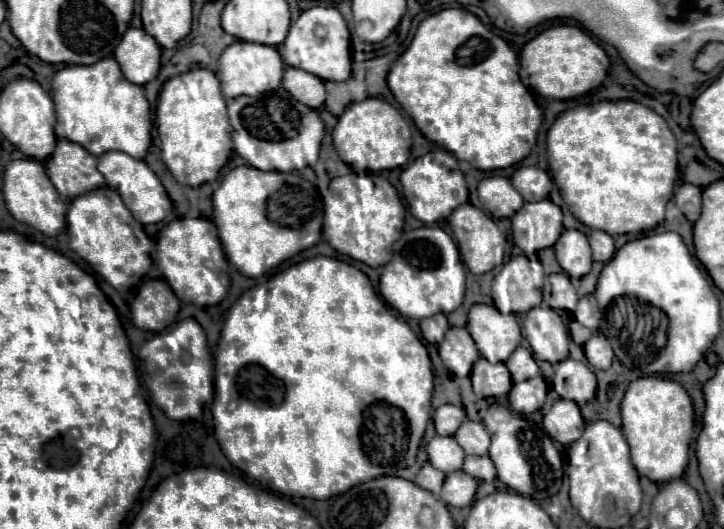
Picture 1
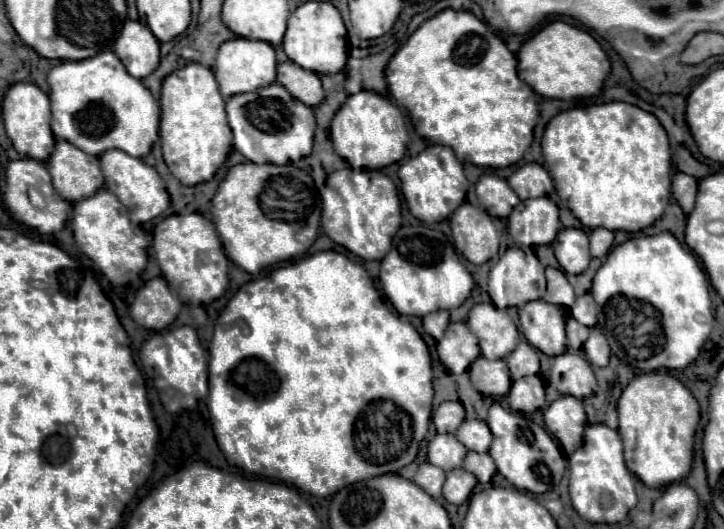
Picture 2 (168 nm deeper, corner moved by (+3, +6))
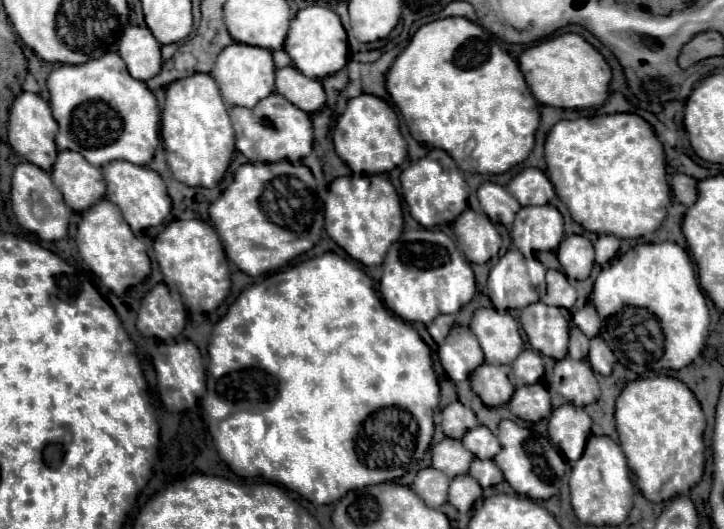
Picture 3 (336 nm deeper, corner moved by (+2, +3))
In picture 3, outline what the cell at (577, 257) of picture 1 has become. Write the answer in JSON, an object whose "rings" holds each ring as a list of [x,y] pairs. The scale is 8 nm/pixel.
{"rings":[[[566,236],[558,246],[558,260],[570,280],[586,280],[594,264],[594,246],[584,236]]]}

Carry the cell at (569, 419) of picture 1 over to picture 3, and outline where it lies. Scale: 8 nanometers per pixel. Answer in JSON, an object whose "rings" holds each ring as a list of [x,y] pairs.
{"rings":[[[564,404],[552,412],[548,420],[548,434],[568,462],[576,462],[578,456],[582,456],[586,440],[590,438],[590,424],[586,410],[574,404]]]}

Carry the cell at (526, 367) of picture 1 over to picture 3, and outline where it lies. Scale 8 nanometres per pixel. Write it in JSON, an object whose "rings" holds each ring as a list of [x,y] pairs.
{"rings":[[[524,350],[518,356],[518,360],[514,360],[512,372],[514,372],[514,378],[520,384],[536,384],[536,382],[540,382],[542,374],[544,374],[542,356],[538,352],[534,352],[534,350]]]}

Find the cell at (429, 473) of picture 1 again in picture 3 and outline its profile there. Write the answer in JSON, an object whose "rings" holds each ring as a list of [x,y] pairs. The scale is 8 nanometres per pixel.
{"rings":[[[424,468],[416,474],[410,488],[424,500],[426,506],[440,508],[448,500],[448,486],[450,478],[444,472],[438,472],[436,468]]]}

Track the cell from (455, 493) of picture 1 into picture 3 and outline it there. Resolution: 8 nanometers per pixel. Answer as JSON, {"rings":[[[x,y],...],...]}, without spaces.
{"rings":[[[456,476],[450,484],[448,492],[448,502],[458,510],[458,512],[468,512],[472,510],[474,502],[482,496],[480,484],[472,476]]]}

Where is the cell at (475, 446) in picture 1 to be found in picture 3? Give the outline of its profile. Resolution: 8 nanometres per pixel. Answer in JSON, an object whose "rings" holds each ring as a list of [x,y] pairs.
{"rings":[[[476,426],[474,430],[466,432],[466,436],[462,438],[462,444],[480,460],[488,460],[494,458],[500,452],[500,444],[498,438],[486,428],[486,426]]]}

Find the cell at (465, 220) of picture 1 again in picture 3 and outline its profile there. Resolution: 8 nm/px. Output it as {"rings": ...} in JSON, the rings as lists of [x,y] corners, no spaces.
{"rings":[[[466,210],[454,222],[454,234],[458,248],[464,252],[468,262],[484,264],[494,258],[500,250],[500,234],[484,212]]]}

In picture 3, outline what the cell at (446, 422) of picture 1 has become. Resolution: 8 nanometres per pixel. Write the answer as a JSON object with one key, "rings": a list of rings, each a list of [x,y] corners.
{"rings":[[[452,402],[442,410],[442,430],[450,438],[462,438],[470,428],[476,426],[478,420],[474,412],[460,402]]]}

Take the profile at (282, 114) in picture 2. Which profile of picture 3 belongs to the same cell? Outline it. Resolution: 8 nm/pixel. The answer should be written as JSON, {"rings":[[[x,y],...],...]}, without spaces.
{"rings":[[[270,94],[254,108],[230,108],[230,120],[236,130],[235,147],[252,162],[298,162],[312,152],[312,122],[306,112],[290,104],[280,94]]]}

